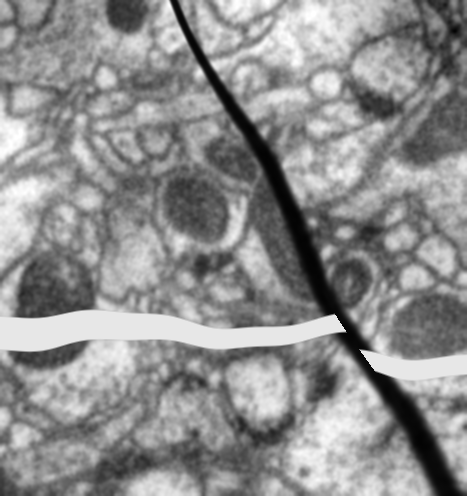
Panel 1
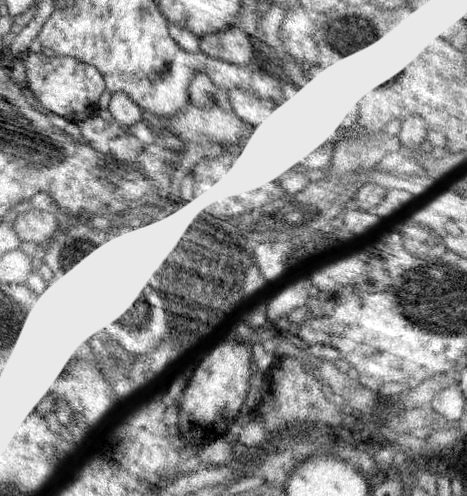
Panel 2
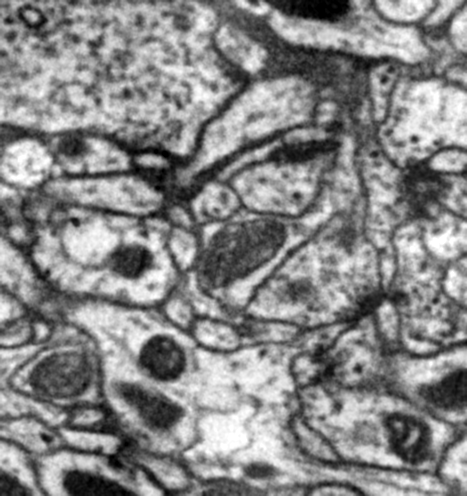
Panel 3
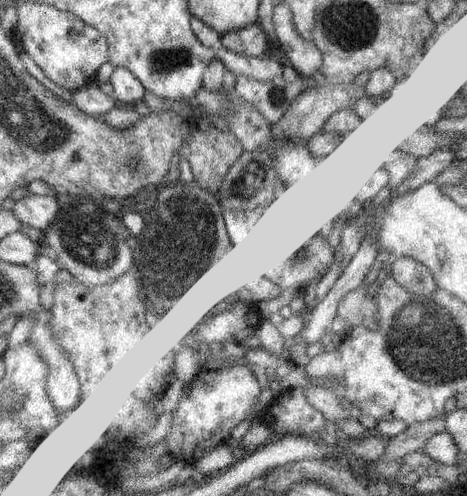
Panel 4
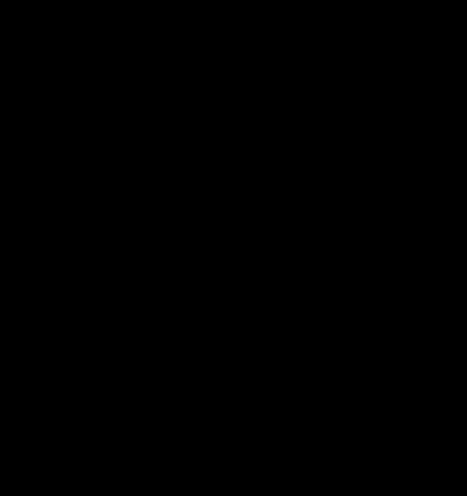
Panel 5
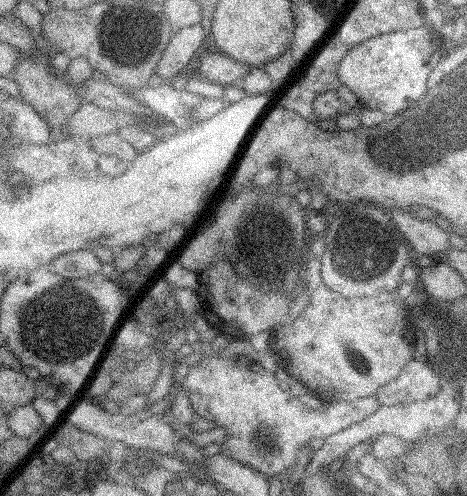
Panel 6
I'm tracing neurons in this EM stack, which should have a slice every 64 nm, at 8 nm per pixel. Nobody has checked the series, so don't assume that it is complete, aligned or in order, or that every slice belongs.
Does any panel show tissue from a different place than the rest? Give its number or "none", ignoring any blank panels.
3

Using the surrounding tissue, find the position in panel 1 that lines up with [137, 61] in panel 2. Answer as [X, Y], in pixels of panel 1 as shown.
[306, 43]

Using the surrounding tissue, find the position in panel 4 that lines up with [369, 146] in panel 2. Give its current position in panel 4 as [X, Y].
[326, 99]

